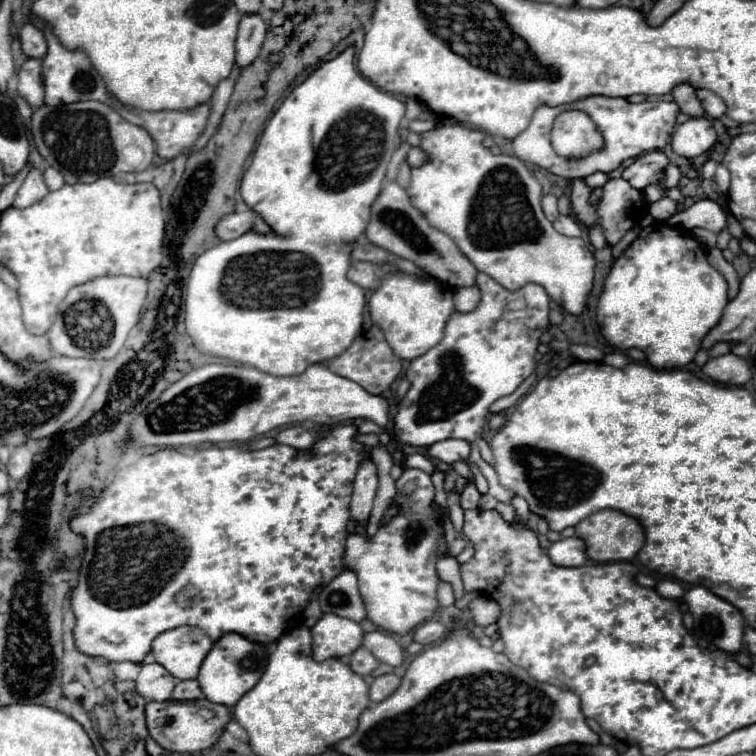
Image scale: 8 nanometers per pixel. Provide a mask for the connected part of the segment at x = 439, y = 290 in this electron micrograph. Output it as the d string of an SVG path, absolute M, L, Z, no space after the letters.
M398 272L386 274L380 280L378 290L374 290L368 300L368 312L372 322L384 330L394 354L402 360L414 360L442 340L444 326L454 312L454 300L450 298L450 288L442 286L436 278L422 282L412 274Z

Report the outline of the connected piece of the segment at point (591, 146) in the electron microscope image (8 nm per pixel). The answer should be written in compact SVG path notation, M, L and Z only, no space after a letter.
M570 110L556 118L552 146L556 154L562 154L564 158L580 158L582 154L590 154L590 150L598 150L598 146L602 146L602 136L594 130L594 122L590 122L586 114Z

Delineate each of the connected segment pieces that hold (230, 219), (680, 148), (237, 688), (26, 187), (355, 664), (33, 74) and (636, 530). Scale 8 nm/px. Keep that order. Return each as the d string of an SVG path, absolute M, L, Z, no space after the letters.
M244 210L244 212L232 212L232 214L222 216L214 230L216 230L216 236L220 240L234 240L234 238L242 236L248 230L268 232L270 228L262 222L262 218L258 218L256 212Z
M706 116L690 118L684 124L676 126L674 136L672 136L672 150L678 156L694 158L710 150L714 140L716 140L716 130Z
M226 634L214 644L210 654L202 662L202 668L196 680L210 702L224 704L230 708L242 698L242 694L246 694L250 688L256 686L256 682L260 680L266 668L266 662L268 662L266 648L242 638L240 634Z
M32 168L24 180L24 184L20 186L16 198L14 198L14 206L16 208L26 208L26 206L32 206L34 202L42 200L44 196L48 194L48 188L44 184L44 178L42 178L42 172Z
M360 646L360 648L352 654L350 668L352 668L356 674L368 676L376 666L378 666L378 660L372 656L372 652L370 652L366 646Z
M28 58L18 70L18 94L26 98L32 108L44 104L42 90L42 62L38 58Z
M600 510L600 512L592 514L590 518L582 520L576 526L576 536L586 542L586 556L598 564L628 562L644 546L644 532L642 532L642 526L638 524L638 520L626 516L618 510Z

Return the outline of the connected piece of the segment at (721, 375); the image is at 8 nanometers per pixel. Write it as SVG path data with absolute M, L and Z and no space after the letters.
M732 352L718 356L718 358L710 358L702 366L702 372L716 382L732 384L732 386L742 386L752 378L746 360L740 356L734 356Z

